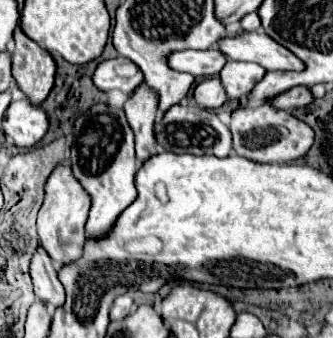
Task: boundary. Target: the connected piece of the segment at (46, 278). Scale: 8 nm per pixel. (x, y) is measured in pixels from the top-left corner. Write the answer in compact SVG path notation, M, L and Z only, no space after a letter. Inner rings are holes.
M38 247L30 259L30 277L32 277L34 293L38 299L46 301L50 307L58 307L64 303L64 287L44 247Z

